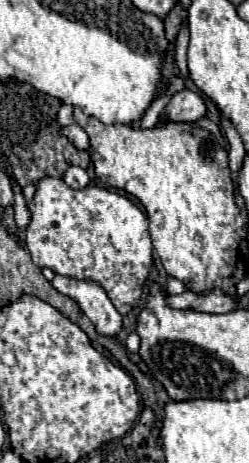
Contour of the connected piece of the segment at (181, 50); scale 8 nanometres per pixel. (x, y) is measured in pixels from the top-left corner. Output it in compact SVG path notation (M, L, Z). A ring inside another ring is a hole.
M186 20L179 31L176 47L175 47L175 56L174 60L180 70L180 72L189 77L189 71L187 67L187 48L189 44L189 29L188 29L188 21Z

